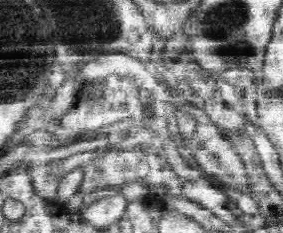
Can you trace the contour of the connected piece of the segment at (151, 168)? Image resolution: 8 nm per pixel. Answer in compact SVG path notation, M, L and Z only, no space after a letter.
M133 149L132 151L116 151L108 152L103 157L97 157L87 164L83 169L83 182L79 191L69 197L69 201L65 203L67 209L70 212L79 211L82 206L85 195L89 195L91 191L101 187L103 189L117 188L123 183L139 182L150 186L150 194L157 195L169 195L170 197L179 198L182 195L181 185L177 174L171 170L171 166L167 164L167 159L156 154L139 152L139 149Z

